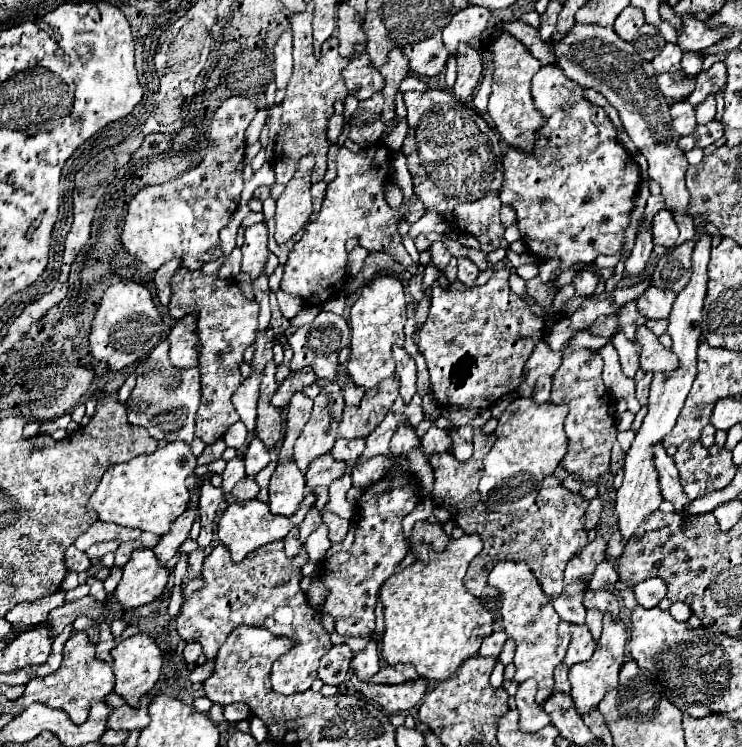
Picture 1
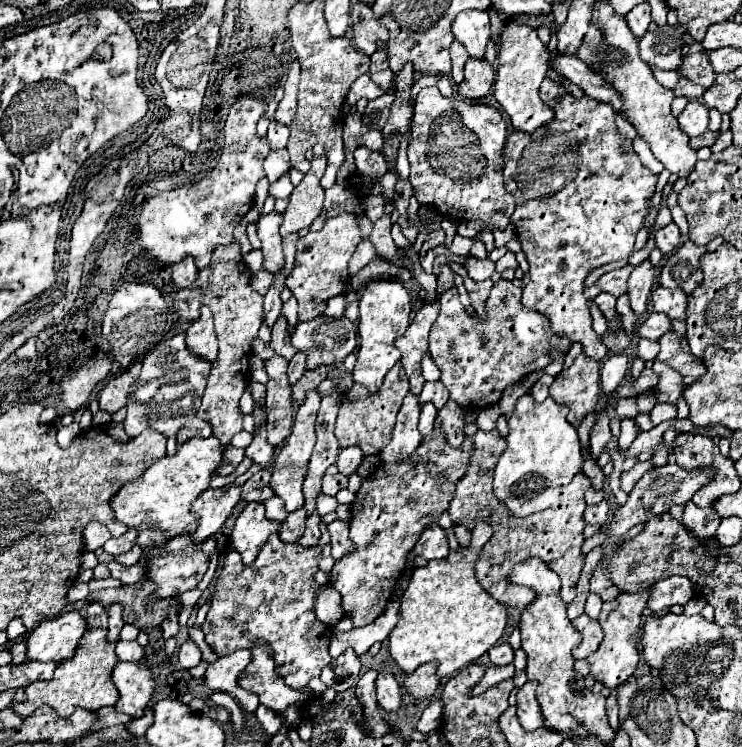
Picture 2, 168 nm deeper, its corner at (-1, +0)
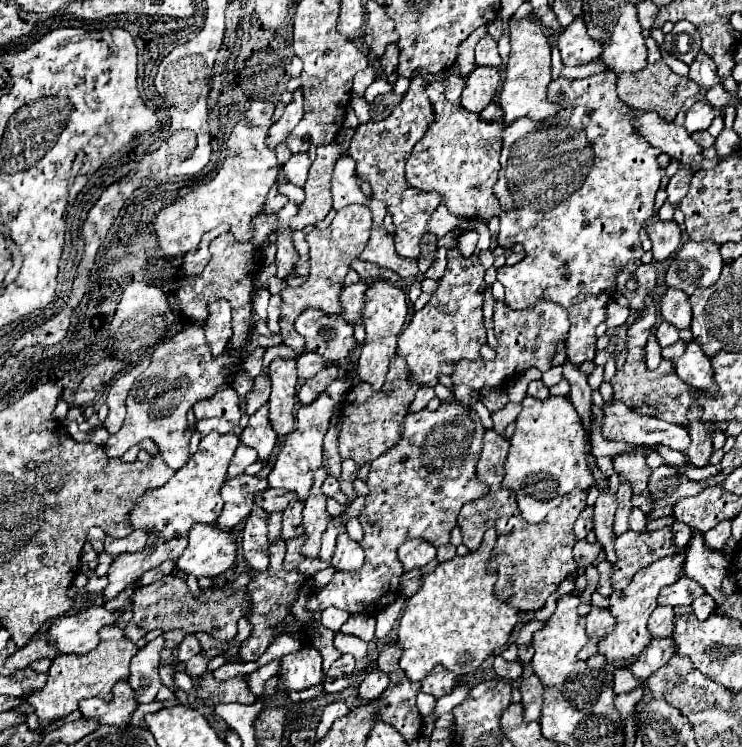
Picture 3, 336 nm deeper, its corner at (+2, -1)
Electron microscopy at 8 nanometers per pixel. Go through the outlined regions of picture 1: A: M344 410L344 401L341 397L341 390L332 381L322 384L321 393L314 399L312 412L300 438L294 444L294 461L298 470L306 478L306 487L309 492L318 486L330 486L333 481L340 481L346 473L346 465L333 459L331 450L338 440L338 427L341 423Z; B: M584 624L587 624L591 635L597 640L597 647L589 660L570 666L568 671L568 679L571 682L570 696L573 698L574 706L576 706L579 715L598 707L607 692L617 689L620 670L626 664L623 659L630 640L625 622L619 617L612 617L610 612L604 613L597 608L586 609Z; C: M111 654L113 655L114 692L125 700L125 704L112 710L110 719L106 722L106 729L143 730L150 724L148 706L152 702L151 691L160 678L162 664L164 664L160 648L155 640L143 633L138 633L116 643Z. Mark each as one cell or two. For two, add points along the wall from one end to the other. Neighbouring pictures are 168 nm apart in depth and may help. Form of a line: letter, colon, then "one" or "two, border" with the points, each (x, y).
A: two, border (329, 453), (327, 452), (318, 457), (306, 470), (305, 475)
B: two, border (604, 613), (601, 620), (601, 632), (597, 639)
C: two, border (150, 693), (140, 701), (138, 707), (134, 708), (125, 703)

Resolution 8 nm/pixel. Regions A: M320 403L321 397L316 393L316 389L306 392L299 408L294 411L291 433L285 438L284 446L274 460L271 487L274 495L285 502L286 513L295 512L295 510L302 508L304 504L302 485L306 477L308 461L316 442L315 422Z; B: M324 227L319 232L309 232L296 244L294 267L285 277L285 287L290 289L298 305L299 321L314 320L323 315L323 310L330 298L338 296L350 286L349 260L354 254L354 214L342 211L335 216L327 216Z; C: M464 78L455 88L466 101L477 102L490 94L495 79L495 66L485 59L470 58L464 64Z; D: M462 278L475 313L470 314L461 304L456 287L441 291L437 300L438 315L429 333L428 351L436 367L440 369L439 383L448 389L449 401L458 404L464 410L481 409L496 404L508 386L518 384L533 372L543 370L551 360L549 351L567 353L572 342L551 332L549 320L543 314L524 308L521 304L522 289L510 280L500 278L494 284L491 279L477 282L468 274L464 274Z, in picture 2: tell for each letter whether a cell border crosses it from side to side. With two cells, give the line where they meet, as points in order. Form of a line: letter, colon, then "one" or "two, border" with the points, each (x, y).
A: one
B: one
C: one
D: two, border (493, 283), (483, 303), (484, 312), (482, 314), (475, 313)

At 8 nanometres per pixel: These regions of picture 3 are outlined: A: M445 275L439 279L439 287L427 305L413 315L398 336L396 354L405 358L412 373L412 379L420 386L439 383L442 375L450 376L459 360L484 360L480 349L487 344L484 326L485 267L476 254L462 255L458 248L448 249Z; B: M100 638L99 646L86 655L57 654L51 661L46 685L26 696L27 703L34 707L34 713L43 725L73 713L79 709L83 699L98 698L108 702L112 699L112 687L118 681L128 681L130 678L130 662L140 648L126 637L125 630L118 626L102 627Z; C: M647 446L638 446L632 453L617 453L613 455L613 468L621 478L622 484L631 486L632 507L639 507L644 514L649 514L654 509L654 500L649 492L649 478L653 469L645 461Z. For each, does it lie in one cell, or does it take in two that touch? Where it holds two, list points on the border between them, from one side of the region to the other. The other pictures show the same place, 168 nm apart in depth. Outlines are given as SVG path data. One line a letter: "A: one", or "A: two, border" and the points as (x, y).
A: one
B: one
C: one

